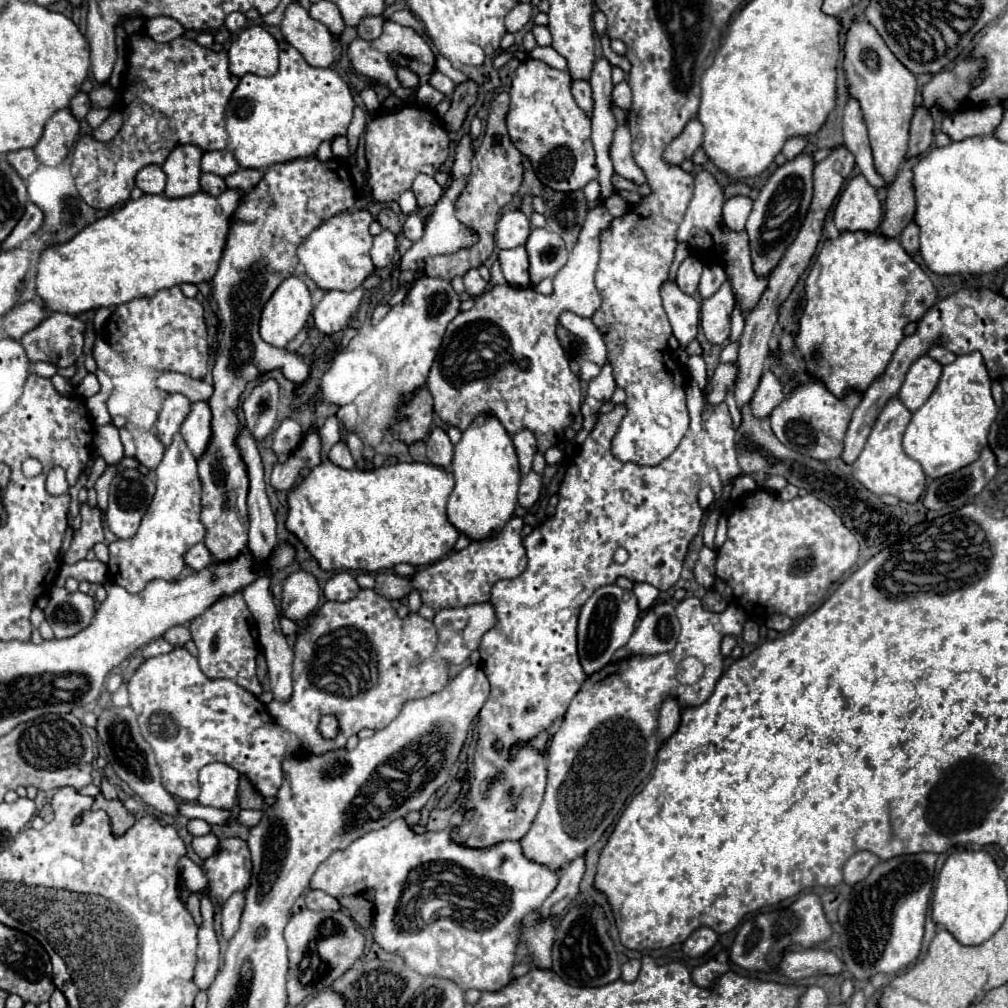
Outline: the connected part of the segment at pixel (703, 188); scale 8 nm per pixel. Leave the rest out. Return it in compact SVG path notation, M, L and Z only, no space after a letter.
M700 170L696 174L696 188L694 188L692 202L690 202L690 206L684 214L684 220L676 232L676 240L688 244L692 254L700 254L698 258L702 262L718 262L724 268L728 282L732 284L732 292L734 292L738 306L742 308L742 312L748 312L760 302L760 296L764 294L764 290L768 286L768 276L756 276L756 272L752 268L748 234L744 230L732 232L724 224L724 220L722 220L722 196L724 196L724 192L722 192L720 184L716 182L716 178L710 172Z

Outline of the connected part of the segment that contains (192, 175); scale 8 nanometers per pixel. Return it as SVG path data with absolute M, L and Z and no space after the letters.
M180 144L176 146L166 162L162 164L162 170L166 172L166 188L164 194L168 198L184 198L200 192L200 158L202 150L194 144Z

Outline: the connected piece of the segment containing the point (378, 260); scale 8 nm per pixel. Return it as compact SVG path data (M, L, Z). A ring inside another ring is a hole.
M382 230L378 236L374 236L374 246L370 250L370 256L376 268L388 266L394 252L396 252L396 236L392 232Z

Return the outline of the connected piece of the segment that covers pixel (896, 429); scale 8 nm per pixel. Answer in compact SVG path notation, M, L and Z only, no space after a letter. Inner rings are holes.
M892 398L880 412L862 454L852 464L852 470L854 470L854 478L858 478L858 482L862 482L862 486L866 486L872 494L878 496L892 494L902 502L914 504L922 498L926 490L926 474L922 466L916 460L908 458L902 450L902 436L906 426L910 424L910 418L912 414L906 410L906 406L898 398Z

